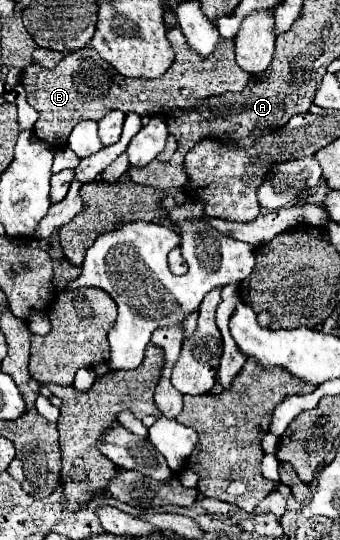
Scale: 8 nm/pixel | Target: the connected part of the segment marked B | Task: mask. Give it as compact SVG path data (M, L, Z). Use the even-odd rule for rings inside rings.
M168 29L168 39L174 47L176 53L176 61L172 63L172 67L158 79L126 79L124 75L120 75L108 61L104 61L100 57L100 53L92 47L84 47L80 51L72 51L68 53L54 69L42 69L40 65L32 63L22 71L22 85L28 93L28 103L38 111L38 121L34 125L34 133L48 141L54 149L64 149L70 131L74 129L76 123L80 121L100 121L106 113L118 109L122 113L138 113L138 115L164 115L168 113L168 109L180 107L180 109L188 109L188 107L196 107L202 103L202 99L212 97L212 95L220 95L226 91L242 91L250 79L250 73L246 73L244 69L238 67L236 59L234 59L234 41L224 41L220 37L220 41L216 43L214 53L210 53L208 57L200 57L196 51L190 49L190 45L186 43L186 37L180 29Z

